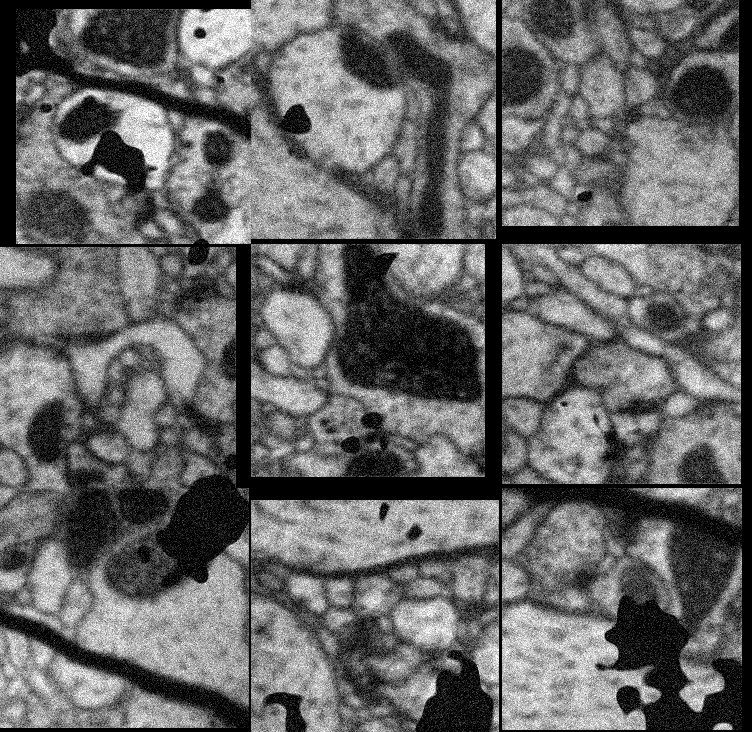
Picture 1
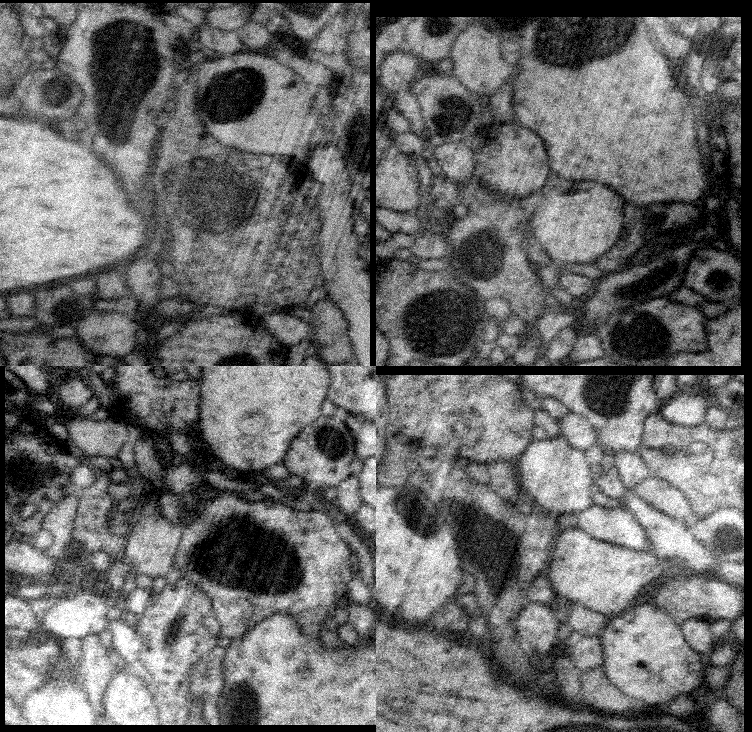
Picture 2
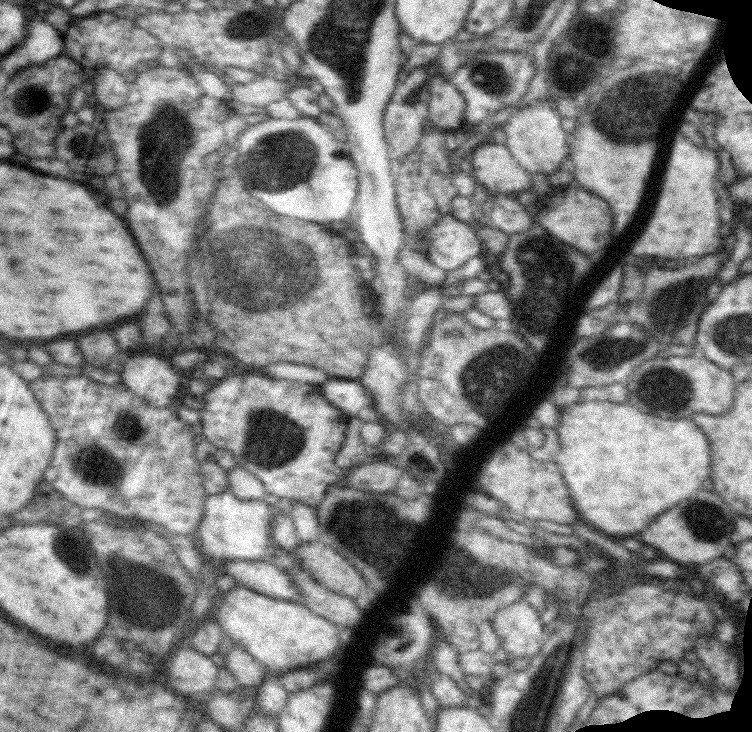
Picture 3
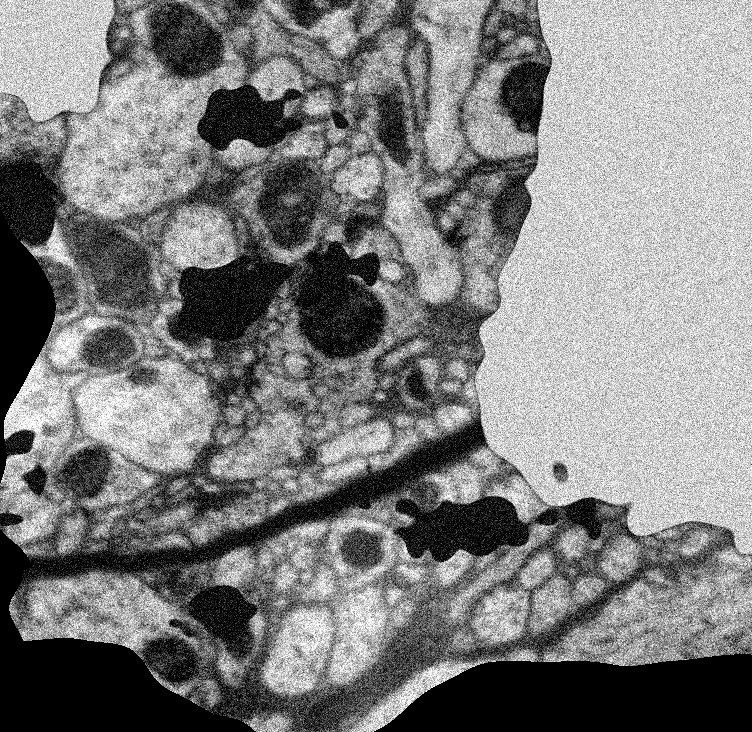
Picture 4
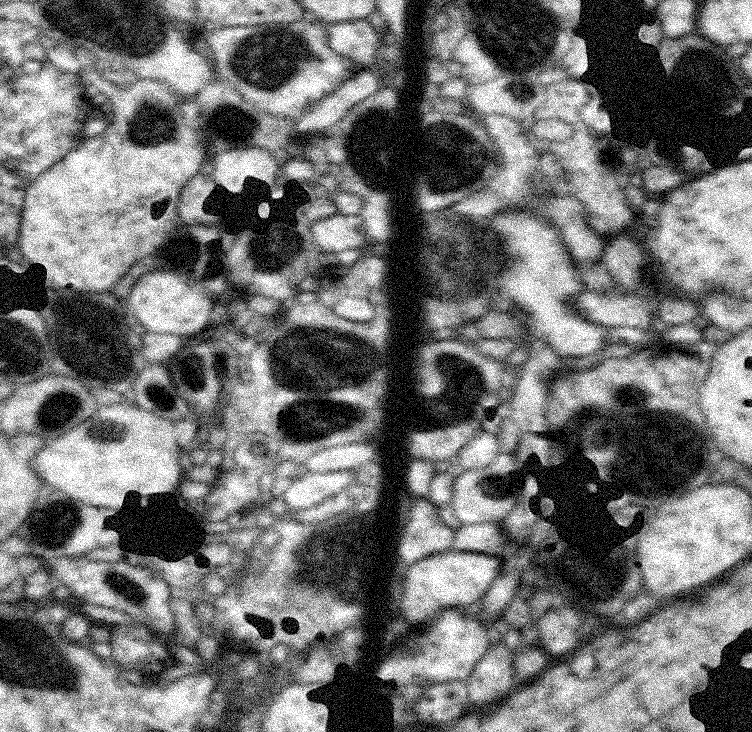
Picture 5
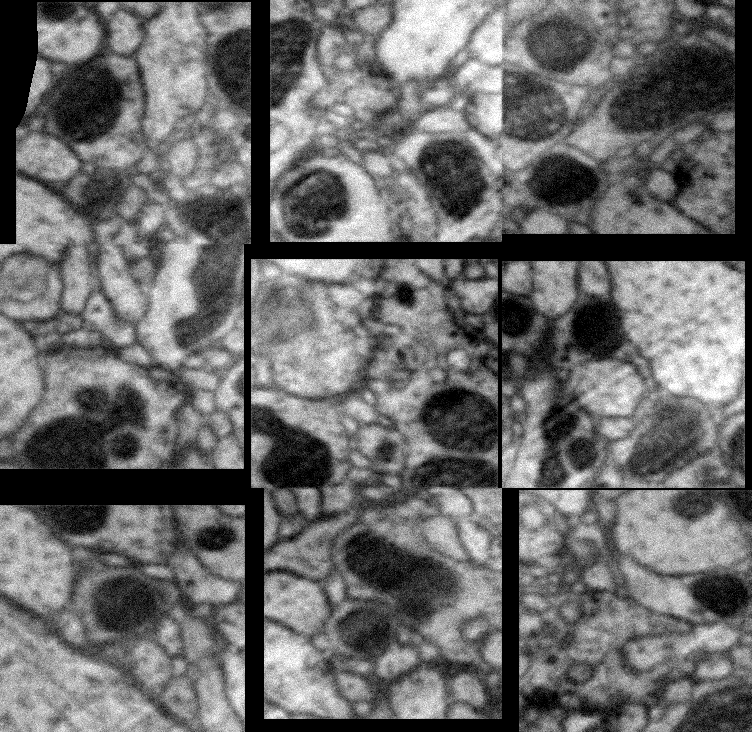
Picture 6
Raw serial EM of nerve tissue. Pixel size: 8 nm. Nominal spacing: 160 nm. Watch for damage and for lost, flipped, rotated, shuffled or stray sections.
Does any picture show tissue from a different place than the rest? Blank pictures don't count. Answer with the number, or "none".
none

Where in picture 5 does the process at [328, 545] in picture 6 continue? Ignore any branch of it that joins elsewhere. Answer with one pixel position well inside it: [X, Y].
[425, 533]

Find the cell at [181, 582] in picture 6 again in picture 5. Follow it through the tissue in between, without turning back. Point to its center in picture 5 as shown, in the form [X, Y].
[486, 538]

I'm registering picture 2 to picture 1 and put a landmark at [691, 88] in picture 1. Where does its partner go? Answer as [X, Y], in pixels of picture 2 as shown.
[620, 329]

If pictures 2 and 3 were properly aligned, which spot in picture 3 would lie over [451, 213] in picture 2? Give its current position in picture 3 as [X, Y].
[509, 279]

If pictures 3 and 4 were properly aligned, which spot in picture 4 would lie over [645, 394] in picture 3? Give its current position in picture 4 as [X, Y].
[140, 350]

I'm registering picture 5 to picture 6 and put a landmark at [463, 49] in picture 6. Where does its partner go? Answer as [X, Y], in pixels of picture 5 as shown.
[377, 1]

